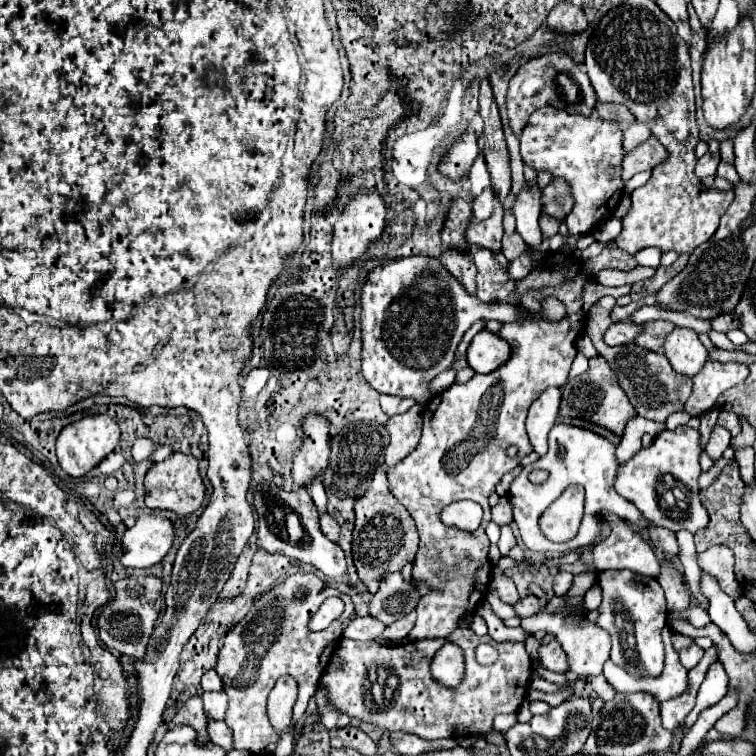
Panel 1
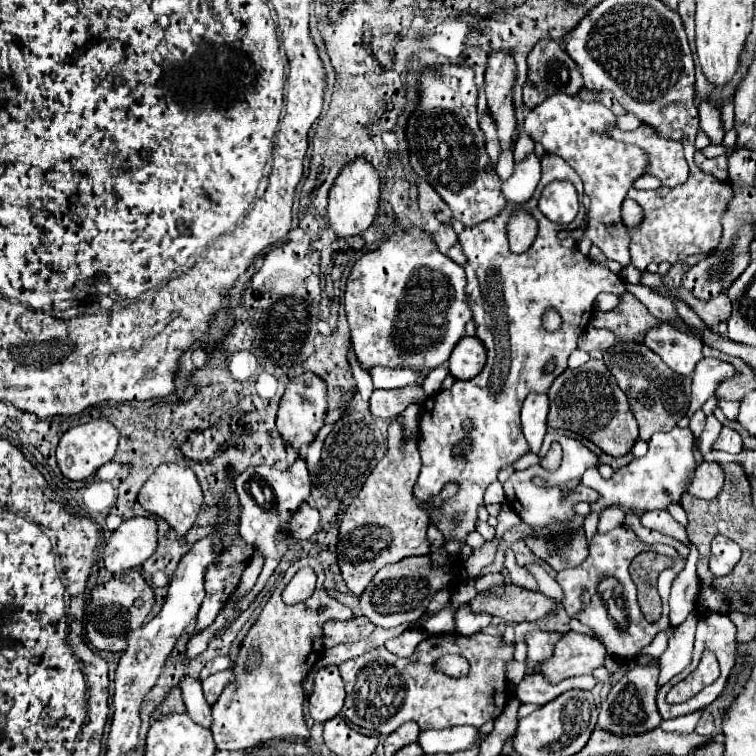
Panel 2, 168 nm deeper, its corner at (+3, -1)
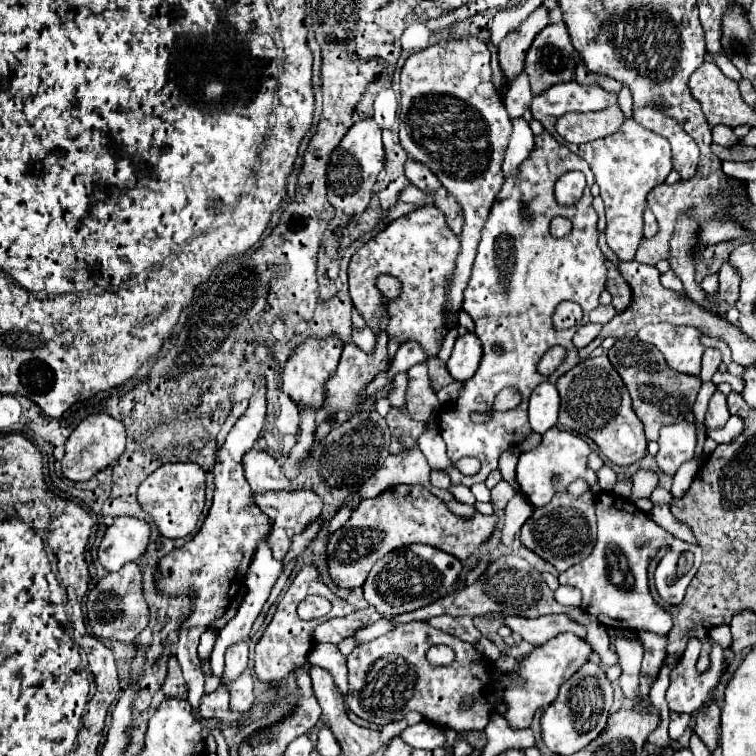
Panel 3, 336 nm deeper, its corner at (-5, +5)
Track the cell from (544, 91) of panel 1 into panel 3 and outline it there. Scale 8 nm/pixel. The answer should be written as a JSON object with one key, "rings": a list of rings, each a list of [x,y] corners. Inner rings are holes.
{"rings":[[[563,21],[559,23],[553,23],[553,25],[547,25],[537,37],[535,41],[531,43],[529,51],[527,51],[527,59],[525,59],[525,71],[529,75],[529,81],[531,81],[531,91],[535,95],[543,93],[545,89],[557,85],[557,83],[563,83],[563,81],[571,81],[573,79],[573,71],[575,71],[575,65],[577,65],[577,51],[569,39],[569,33],[567,33],[567,27]]]}

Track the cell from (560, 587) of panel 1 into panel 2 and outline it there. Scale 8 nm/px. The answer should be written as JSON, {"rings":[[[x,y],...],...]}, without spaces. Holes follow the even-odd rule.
{"rings":[[[621,525],[609,533],[597,533],[591,541],[589,547],[589,557],[583,561],[583,565],[575,567],[575,569],[563,569],[557,573],[557,583],[563,589],[563,599],[561,605],[565,607],[565,611],[569,613],[569,617],[577,613],[579,621],[587,627],[591,627],[591,631],[595,633],[595,637],[599,641],[603,641],[607,653],[615,659],[621,661],[633,661],[639,651],[643,647],[647,647],[653,637],[661,631],[661,629],[668,629],[671,624],[669,620],[670,608],[667,605],[667,597],[669,597],[669,589],[671,589],[671,581],[676,577],[685,567],[686,558],[681,557],[675,549],[667,547],[667,545],[647,545],[643,541],[639,541],[635,537],[635,533],[627,527]],[[643,551],[654,551],[661,555],[667,555],[673,559],[673,565],[663,569],[659,573],[659,581],[657,581],[657,589],[661,595],[662,601],[662,615],[660,619],[654,623],[645,621],[639,603],[637,603],[637,587],[629,575],[629,563],[633,557],[637,557]],[[581,585],[587,585],[589,593],[591,593],[591,603],[589,605],[581,605],[579,601],[579,591]]]}

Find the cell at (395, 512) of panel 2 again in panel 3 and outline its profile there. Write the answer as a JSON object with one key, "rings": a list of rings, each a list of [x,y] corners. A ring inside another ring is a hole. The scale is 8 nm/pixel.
{"rings":[[[395,485],[373,499],[363,499],[349,521],[337,529],[327,543],[327,571],[339,589],[361,587],[377,559],[405,543],[427,543],[457,559],[467,559],[479,551],[497,523],[495,515],[475,511],[471,519],[459,517],[447,505],[421,485]]]}

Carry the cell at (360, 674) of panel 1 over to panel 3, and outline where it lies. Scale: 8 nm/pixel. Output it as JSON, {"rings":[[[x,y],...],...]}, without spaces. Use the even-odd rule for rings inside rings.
{"rings":[[[413,621],[401,625],[387,635],[359,645],[347,657],[349,667],[349,693],[345,703],[351,713],[371,721],[375,725],[387,725],[403,719],[409,711],[421,713],[435,725],[447,725],[455,731],[485,729],[489,721],[483,687],[489,685],[489,663],[477,653],[471,643],[465,643],[453,635],[433,629],[427,621]],[[445,643],[455,651],[455,661],[449,665],[431,665],[425,653],[431,645]],[[473,695],[475,705],[467,711],[459,711],[463,697]]]}

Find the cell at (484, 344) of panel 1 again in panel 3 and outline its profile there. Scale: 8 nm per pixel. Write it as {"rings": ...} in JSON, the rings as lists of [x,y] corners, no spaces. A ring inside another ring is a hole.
{"rings":[[[473,333],[459,335],[447,361],[447,371],[455,381],[467,381],[481,363],[481,341]]]}

